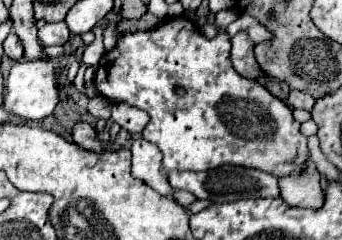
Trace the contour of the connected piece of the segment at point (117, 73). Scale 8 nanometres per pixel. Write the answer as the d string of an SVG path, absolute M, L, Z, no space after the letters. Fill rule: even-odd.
M176 16L164 20L164 24L152 32L132 32L126 34L116 48L106 52L98 64L94 84L102 96L112 102L126 102L148 112L150 122L146 124L142 138L154 142L162 152L162 168L172 170L210 170L222 164L236 164L258 168L276 176L290 176L302 172L308 160L306 136L300 134L300 124L292 118L292 110L272 96L256 80L248 80L232 68L230 62L230 38L220 30L212 40L208 40L200 28L190 20ZM182 86L184 94L178 96L176 88ZM270 126L268 134L260 134Z

